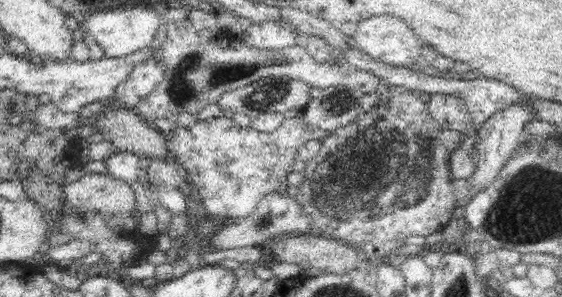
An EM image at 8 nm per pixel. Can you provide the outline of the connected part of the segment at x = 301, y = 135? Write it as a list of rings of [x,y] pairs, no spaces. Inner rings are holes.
[[[302,115],[284,118],[280,127],[272,132],[260,132],[251,126],[242,127],[233,122],[232,118],[224,116],[198,121],[190,127],[174,126],[167,136],[169,150],[176,155],[176,162],[179,162],[187,173],[202,214],[233,220],[249,217],[256,210],[260,199],[268,193],[289,192],[289,175],[298,166],[296,153],[312,140],[313,130],[314,127],[304,120]]]

